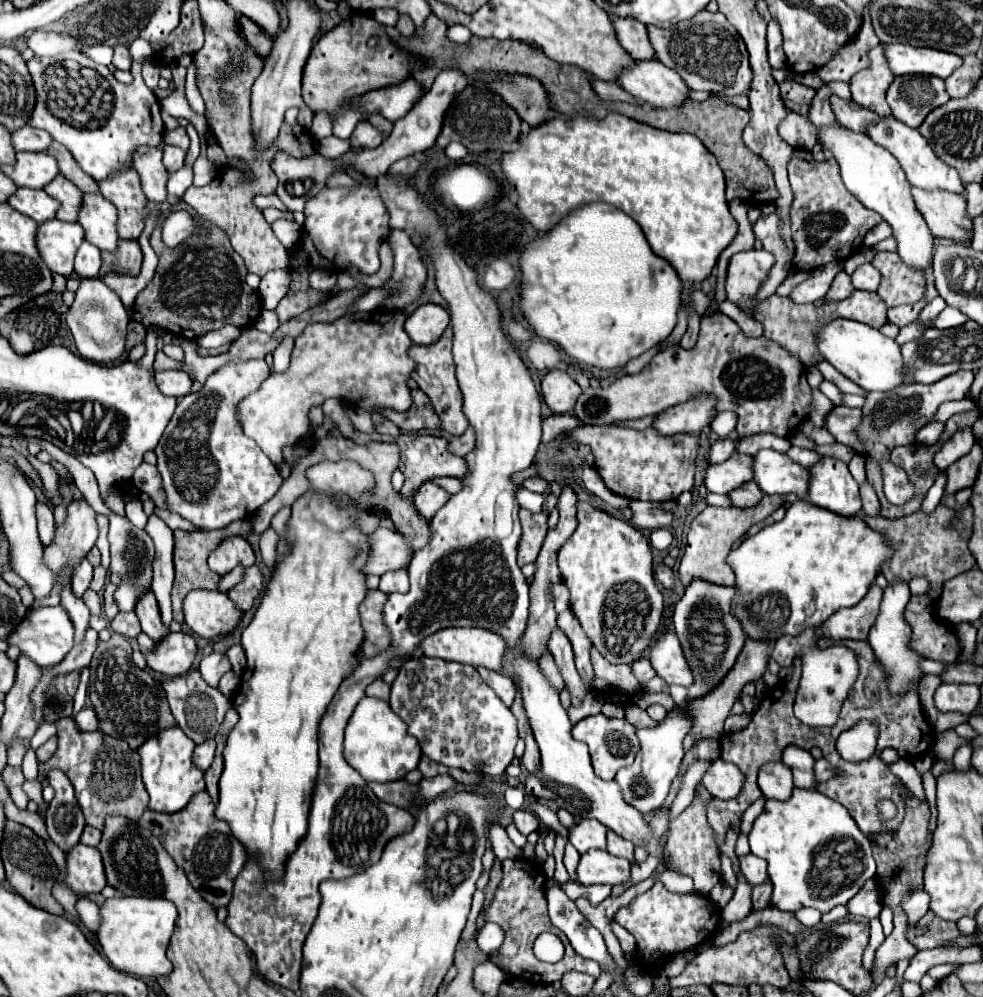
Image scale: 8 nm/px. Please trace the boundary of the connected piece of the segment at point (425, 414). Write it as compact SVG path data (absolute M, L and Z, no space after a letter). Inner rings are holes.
M412 389L412 407L404 413L398 413L394 409L378 409L386 419L390 419L394 425L398 425L400 431L404 433L418 433L424 429L436 429L438 427L438 417L430 405L430 399L420 391Z

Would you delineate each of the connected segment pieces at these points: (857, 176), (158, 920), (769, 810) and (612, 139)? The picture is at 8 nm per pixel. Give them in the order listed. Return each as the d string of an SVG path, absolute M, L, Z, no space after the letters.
M826 125L816 127L816 137L820 145L828 151L832 151L834 159L840 165L842 181L846 189L868 209L882 215L884 221L888 221L894 229L894 237L898 241L898 255L916 269L926 269L926 265L932 259L932 233L926 229L926 223L922 221L922 215L914 207L912 195L910 195L910 183L906 181L906 175L902 173L902 167L898 161L880 145L876 145L868 135L854 133L842 125Z
M114 897L106 899L100 907L102 925L98 929L98 941L102 953L110 965L122 973L136 977L166 977L172 971L172 963L166 957L170 935L178 919L174 903L166 899L148 899L148 897Z
M796 787L788 801L768 799L748 839L750 851L768 861L774 885L772 901L780 911L816 907L828 913L836 905L846 905L868 879L876 877L870 839L858 829L844 805L818 791Z
M578 113L576 117L556 115L552 121L530 129L528 135L520 135L518 143L516 151L502 155L502 173L518 193L516 207L540 233L554 227L574 207L604 201L630 215L642 227L652 251L668 259L682 281L692 283L710 275L720 251L736 237L738 225L724 197L724 173L716 157L694 135L666 133L620 113L608 113L604 119Z

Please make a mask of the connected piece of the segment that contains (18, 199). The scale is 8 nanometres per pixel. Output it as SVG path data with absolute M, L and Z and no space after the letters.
M16 189L16 193L10 195L8 205L12 205L20 213L32 217L38 223L54 219L54 213L58 209L58 201L54 201L42 189Z

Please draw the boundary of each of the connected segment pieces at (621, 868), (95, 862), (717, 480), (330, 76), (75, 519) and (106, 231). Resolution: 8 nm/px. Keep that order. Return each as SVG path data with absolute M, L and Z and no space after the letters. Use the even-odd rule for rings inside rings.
M592 849L580 855L576 877L578 877L578 883L582 885L594 885L594 883L618 885L618 883L628 881L630 863L628 859L614 857L608 851Z
M76 845L66 853L66 883L72 887L76 895L80 893L100 893L106 887L106 875L102 857L96 847Z
M732 453L726 461L718 465L708 465L704 473L704 485L712 493L728 493L730 489L736 489L738 485L746 483L752 479L752 469L750 469L750 455L742 453Z
M354 13L336 29L324 33L312 47L302 75L302 99L314 113L328 113L328 117L334 121L338 117L338 111L354 107L356 97L372 89L400 83L412 75L412 69L414 57L402 55L402 51L396 49L384 35L378 21L374 21L370 15ZM374 35L380 35L380 41L370 49L366 41Z
M86 499L72 501L68 507L68 519L62 529L56 527L56 537L50 547L46 547L46 561L50 561L50 567L58 573L62 571L62 565L78 565L80 559L94 547L96 537L98 537L98 523L96 523L98 513L92 509L92 505Z
M84 193L78 223L86 231L86 241L102 251L114 251L118 241L116 219L116 209L106 197L100 193Z

